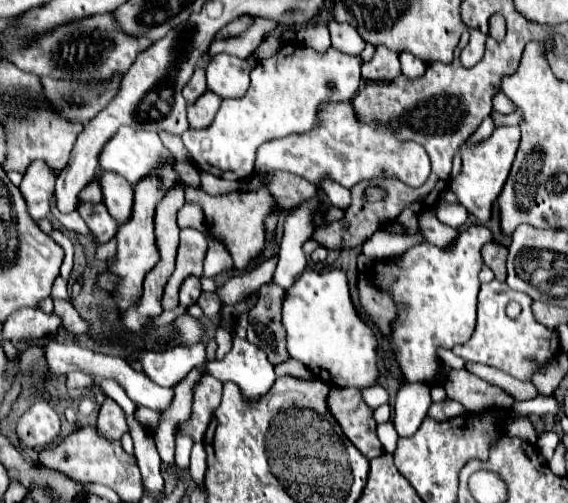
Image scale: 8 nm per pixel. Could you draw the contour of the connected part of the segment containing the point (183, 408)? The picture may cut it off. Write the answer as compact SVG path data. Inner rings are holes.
M211 340L207 346L206 361L192 369L186 378L174 388L174 400L167 411L160 416L158 428L154 432L154 442L158 446L158 454L162 462L174 464L174 436L178 424L182 424L190 416L193 402L193 388L200 378L207 373L206 365L215 358L217 344Z

